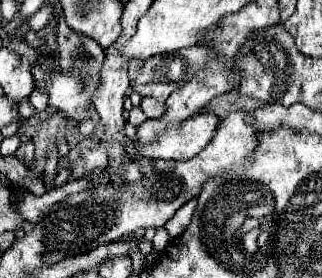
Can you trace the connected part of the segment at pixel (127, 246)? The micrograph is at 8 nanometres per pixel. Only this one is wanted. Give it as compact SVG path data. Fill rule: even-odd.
M129 240L129 242L115 242L115 244L109 244L109 258L113 256L123 256L123 254L129 254L131 248L137 248L137 240Z

